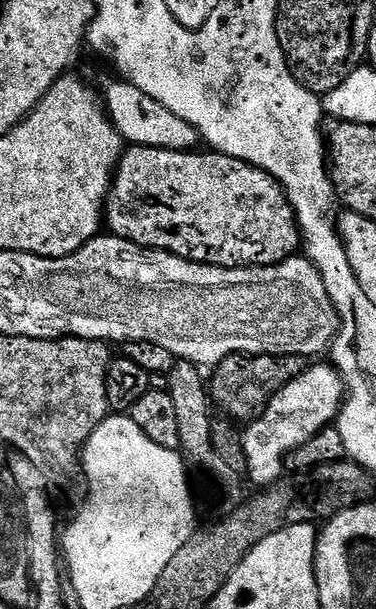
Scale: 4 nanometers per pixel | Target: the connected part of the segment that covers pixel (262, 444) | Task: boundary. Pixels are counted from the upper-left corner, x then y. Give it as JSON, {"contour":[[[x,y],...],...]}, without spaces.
{"contour":[[[306,366],[305,372],[295,377],[267,405],[267,409],[253,423],[244,428],[245,436],[241,439],[241,447],[245,450],[245,459],[249,462],[249,479],[257,489],[268,489],[282,482],[281,474],[285,471],[285,462],[289,455],[296,456],[307,441],[311,441],[324,427],[330,426],[341,413],[343,402],[343,384],[337,368]]]}

